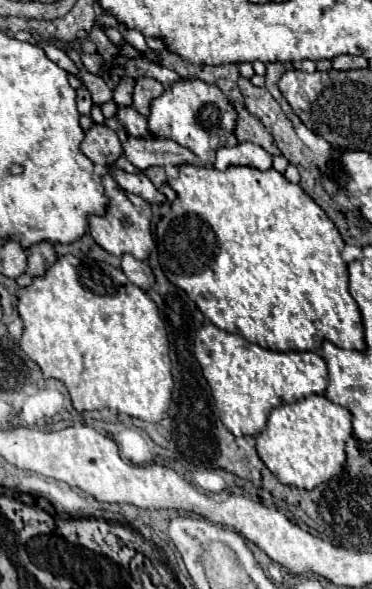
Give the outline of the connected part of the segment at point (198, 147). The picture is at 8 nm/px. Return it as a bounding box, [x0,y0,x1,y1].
[148,78,236,164]

